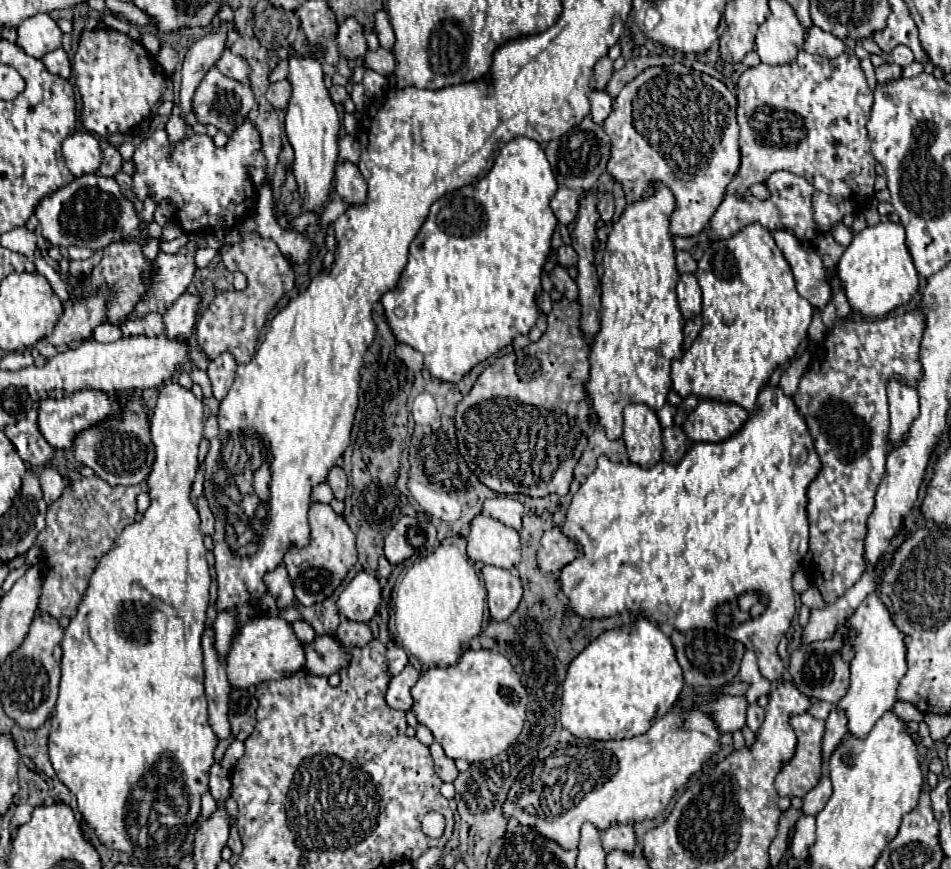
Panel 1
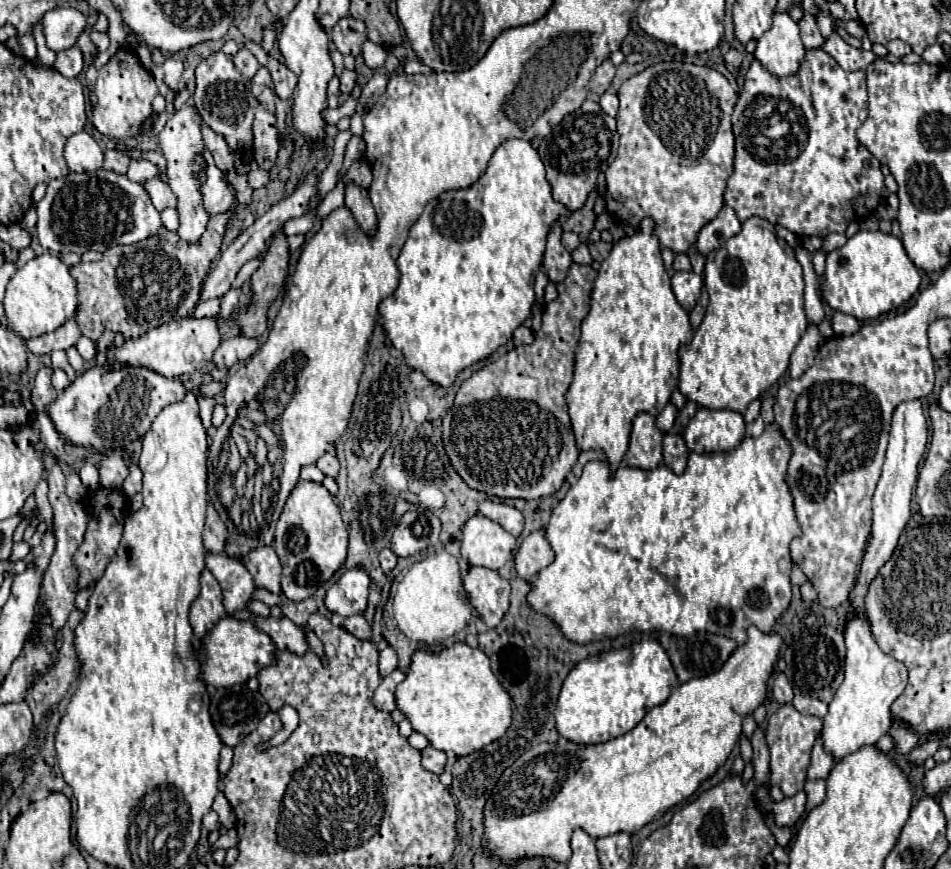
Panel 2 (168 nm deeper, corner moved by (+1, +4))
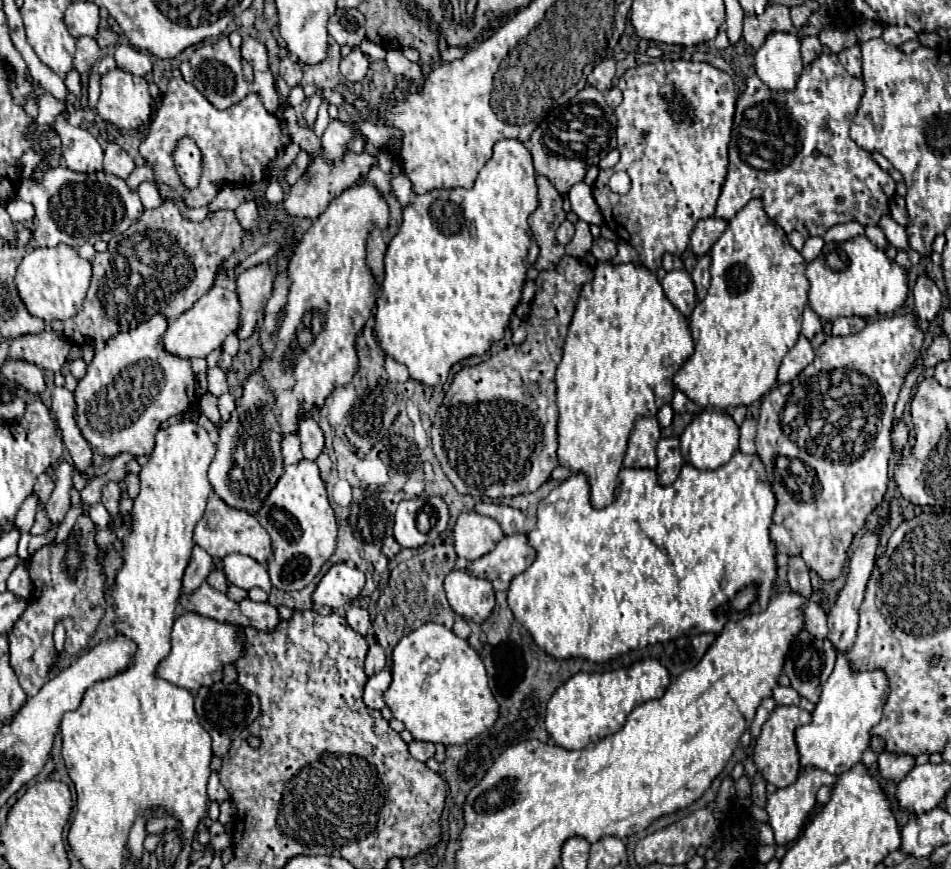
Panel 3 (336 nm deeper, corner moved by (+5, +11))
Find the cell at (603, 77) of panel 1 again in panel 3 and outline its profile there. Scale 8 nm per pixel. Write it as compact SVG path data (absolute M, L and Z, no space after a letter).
M604 59L600 65L594 67L594 71L588 75L588 85L596 87L598 91L608 91L612 87L616 75L616 61L614 59Z

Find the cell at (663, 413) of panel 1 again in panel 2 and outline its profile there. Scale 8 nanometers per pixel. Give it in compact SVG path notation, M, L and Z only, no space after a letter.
M668 404L658 416L656 416L656 426L662 430L662 432L668 432L674 424L674 418L676 418L676 406L674 404Z

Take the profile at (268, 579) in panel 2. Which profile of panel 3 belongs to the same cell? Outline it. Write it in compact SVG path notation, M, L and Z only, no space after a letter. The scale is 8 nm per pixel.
M214 491L208 499L204 517L200 519L200 523L194 529L194 541L204 551L208 551L214 559L220 559L228 553L242 553L242 555L248 555L248 557L256 559L258 563L266 565L266 561L272 553L270 537L264 531L264 527L258 523L258 519L254 515L244 515L244 511L232 511L232 507L228 507Z

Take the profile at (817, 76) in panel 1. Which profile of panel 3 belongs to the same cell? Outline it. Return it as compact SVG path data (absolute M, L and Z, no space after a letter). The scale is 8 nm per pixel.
M820 53L804 65L796 89L772 91L758 75L748 77L744 93L736 101L730 167L716 205L716 217L734 219L736 213L752 199L760 199L766 215L786 233L798 231L802 237L824 235L830 227L858 221L860 225L876 225L882 213L888 213L888 199L896 193L894 179L882 171L866 149L860 149L850 137L850 123L856 115L864 83L846 73L836 53Z

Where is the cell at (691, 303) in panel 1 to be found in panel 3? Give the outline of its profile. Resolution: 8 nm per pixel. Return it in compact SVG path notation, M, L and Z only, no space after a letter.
M668 271L666 277L662 279L662 287L666 297L672 301L676 309L680 309L686 317L692 315L694 305L696 305L696 295L694 295L694 283L688 271Z

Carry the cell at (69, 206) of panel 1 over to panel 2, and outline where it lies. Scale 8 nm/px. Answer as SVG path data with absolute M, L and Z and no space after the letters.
M96 170L88 174L88 182L86 172L84 174L70 172L66 178L52 180L48 184L44 198L36 204L36 212L38 212L38 242L42 248L56 254L68 254L68 252L84 254L88 250L106 252L106 248L116 244L134 244L146 240L148 236L158 234L158 228L162 226L160 212L152 206L148 192L140 184L130 182L128 178L108 170Z

